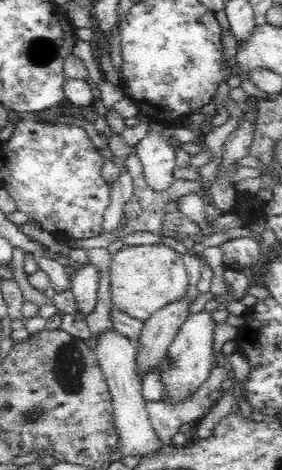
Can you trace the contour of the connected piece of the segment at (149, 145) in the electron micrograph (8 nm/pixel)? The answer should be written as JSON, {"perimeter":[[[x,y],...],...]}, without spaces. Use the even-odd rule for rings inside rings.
{"perimeter":[[[150,121],[148,132],[136,145],[136,153],[146,162],[146,175],[150,189],[163,192],[174,182],[174,147],[162,135],[164,125]]]}

